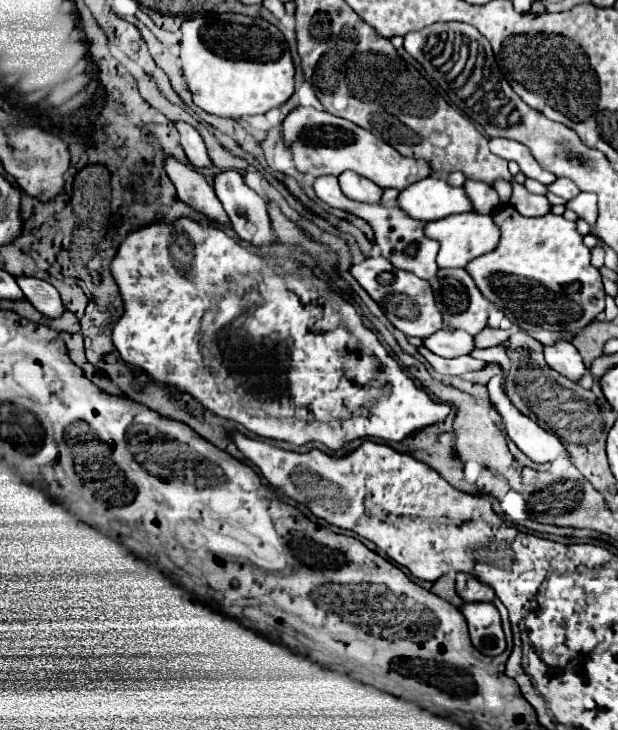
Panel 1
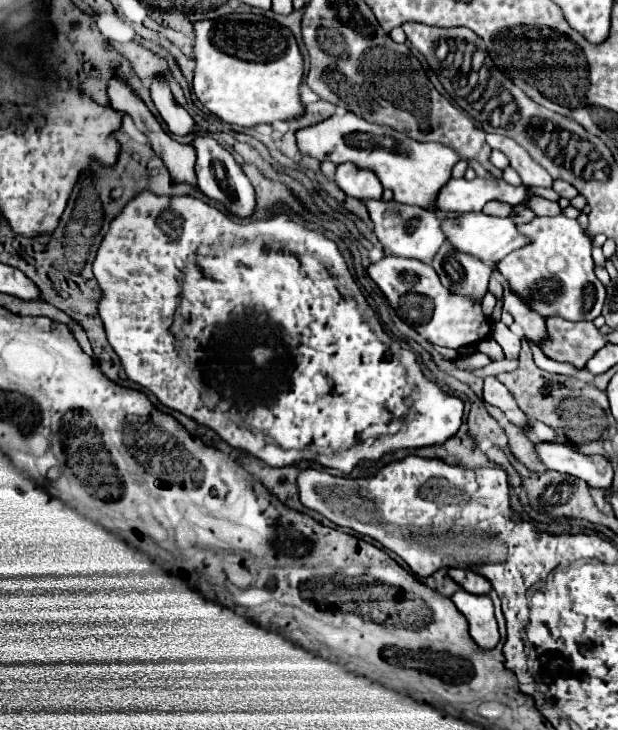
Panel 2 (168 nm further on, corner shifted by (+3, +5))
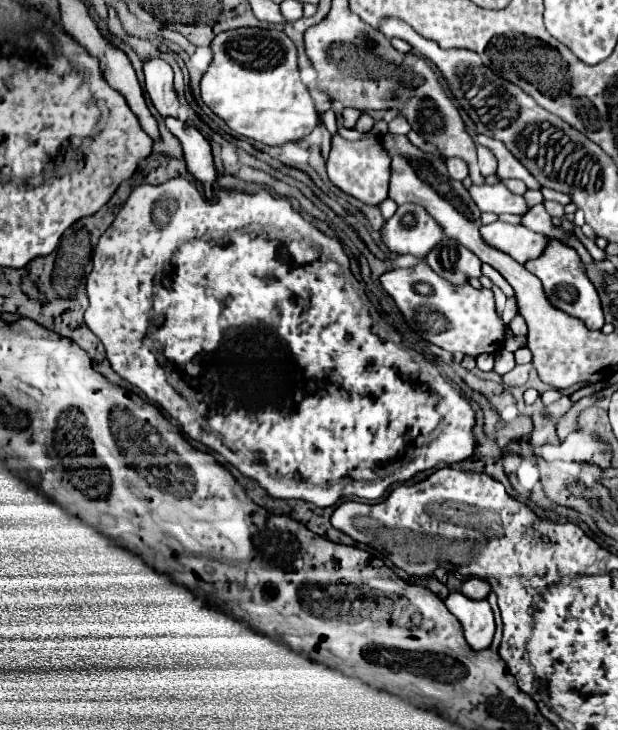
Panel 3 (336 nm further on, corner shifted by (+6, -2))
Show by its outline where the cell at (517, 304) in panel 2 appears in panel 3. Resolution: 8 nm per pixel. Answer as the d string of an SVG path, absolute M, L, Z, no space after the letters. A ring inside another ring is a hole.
M484 263L482 269L484 269L484 275L486 275L486 277L496 285L496 287L500 287L500 289L504 291L506 297L516 299L516 297L514 297L514 289L510 289L510 283L508 283L508 281L506 281L506 279L504 279L504 277L502 277L502 275L492 267L492 265L486 265L486 263Z

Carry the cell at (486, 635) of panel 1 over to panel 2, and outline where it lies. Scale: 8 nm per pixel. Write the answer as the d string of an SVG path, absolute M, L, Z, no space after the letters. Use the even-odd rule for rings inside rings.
M457 590L451 596L453 604L459 608L459 612L469 622L469 634L477 642L479 648L495 648L499 642L499 630L497 620L493 614L493 602L489 594L469 594L465 590Z

